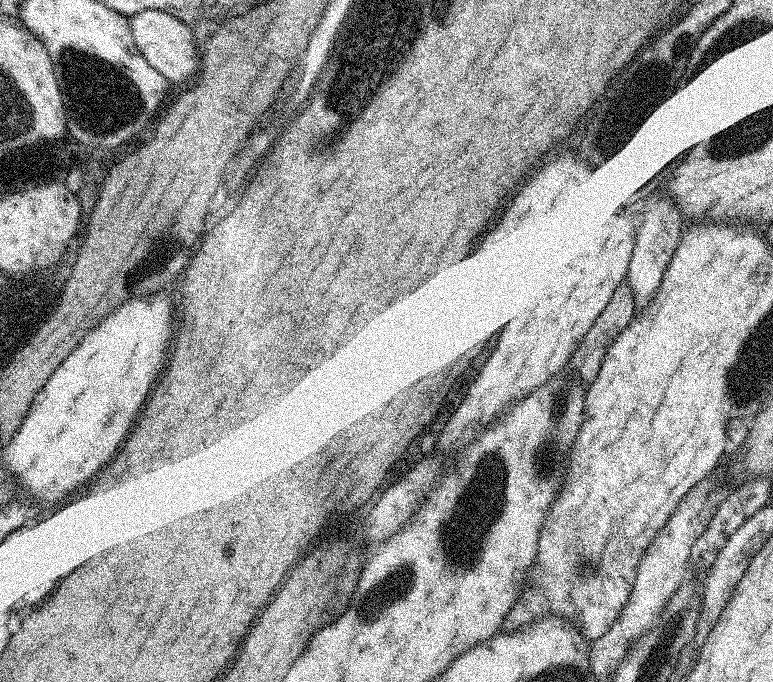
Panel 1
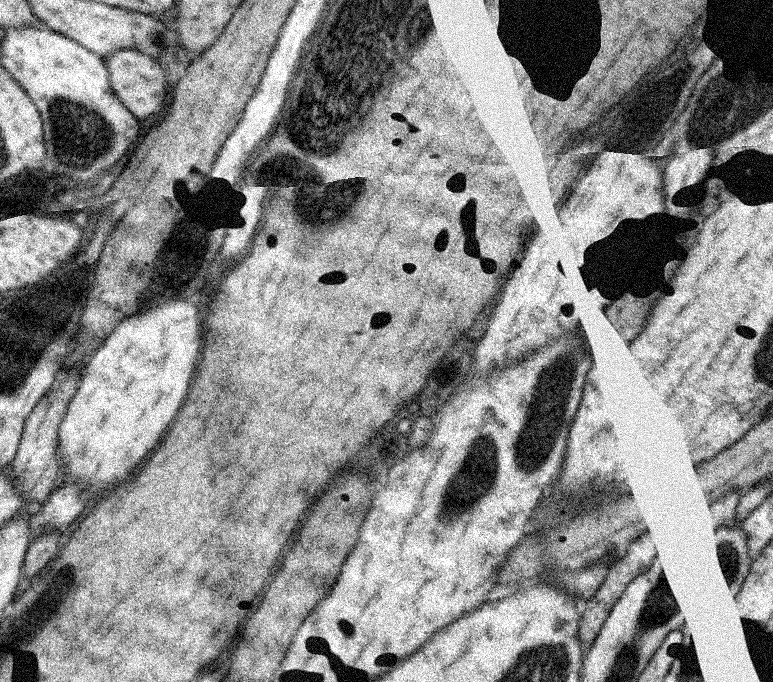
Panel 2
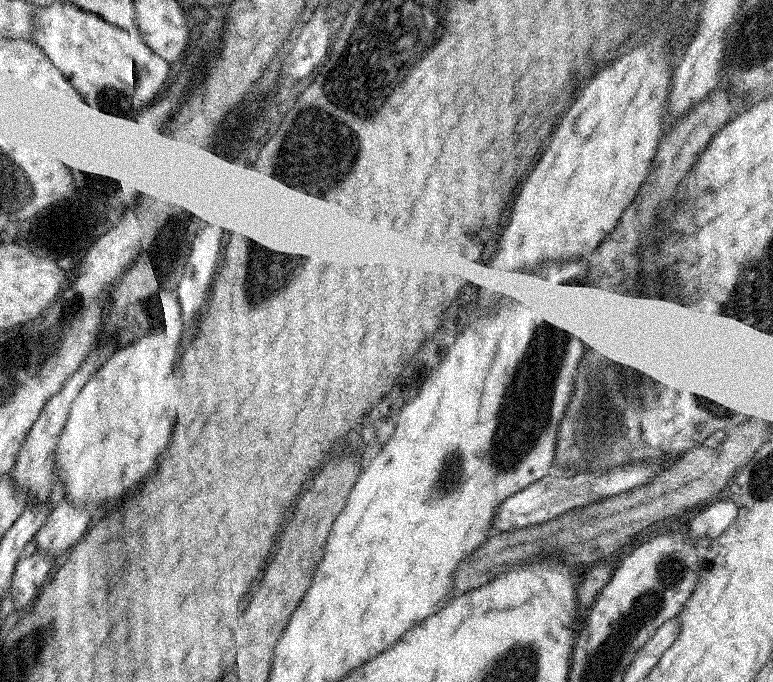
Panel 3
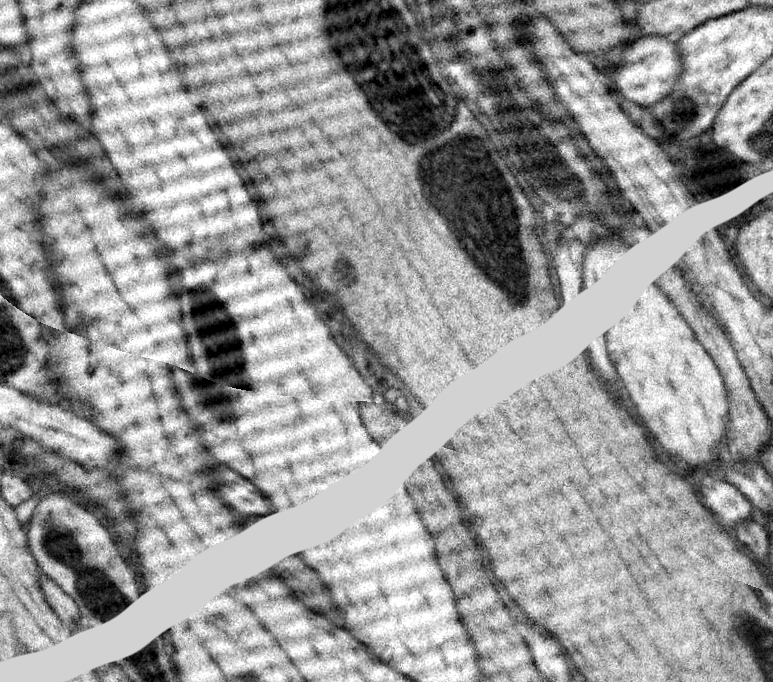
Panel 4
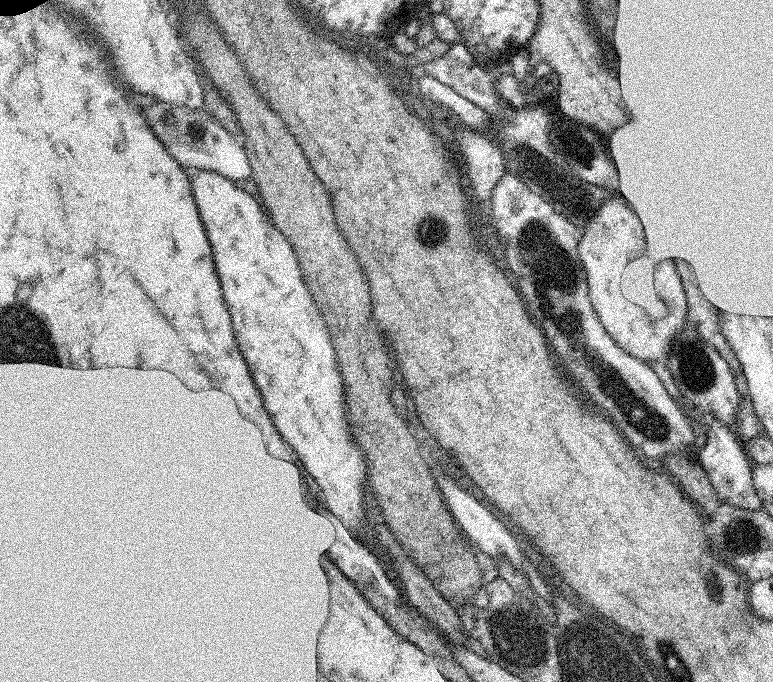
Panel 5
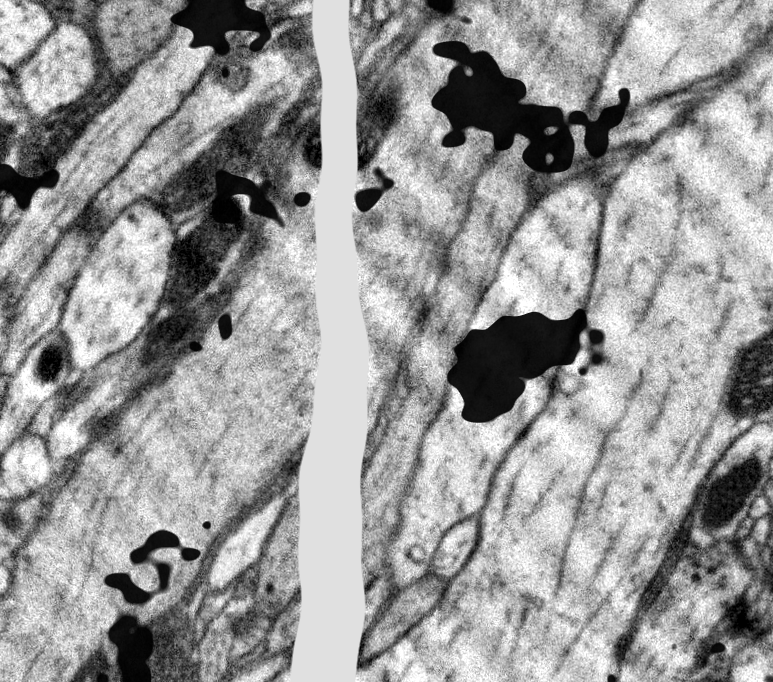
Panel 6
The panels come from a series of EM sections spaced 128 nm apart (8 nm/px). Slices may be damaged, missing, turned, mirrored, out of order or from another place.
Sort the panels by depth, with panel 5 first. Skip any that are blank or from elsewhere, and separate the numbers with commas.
5, 6, 4, 3, 2, 1

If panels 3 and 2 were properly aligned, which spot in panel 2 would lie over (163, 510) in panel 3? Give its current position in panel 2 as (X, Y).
(176, 464)

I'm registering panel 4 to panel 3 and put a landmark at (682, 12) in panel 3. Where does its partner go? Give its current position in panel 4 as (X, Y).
(97, 52)

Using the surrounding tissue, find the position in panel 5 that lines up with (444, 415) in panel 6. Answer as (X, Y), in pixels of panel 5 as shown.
(359, 428)

